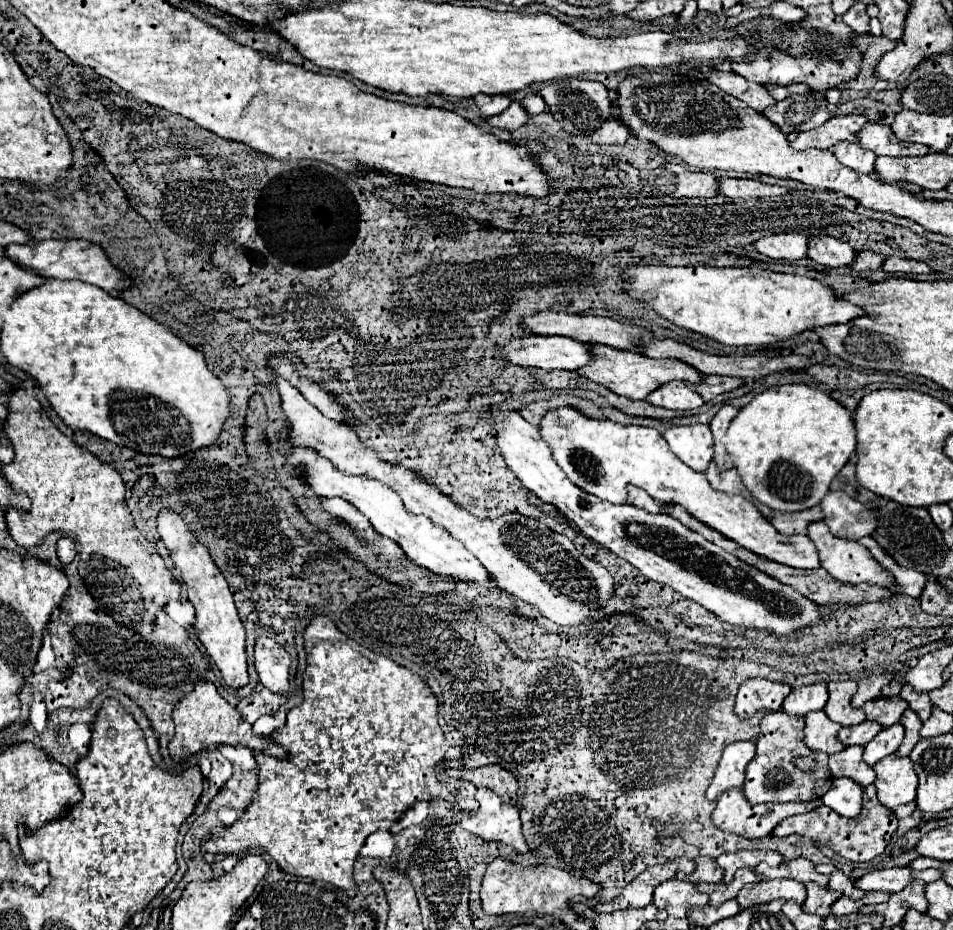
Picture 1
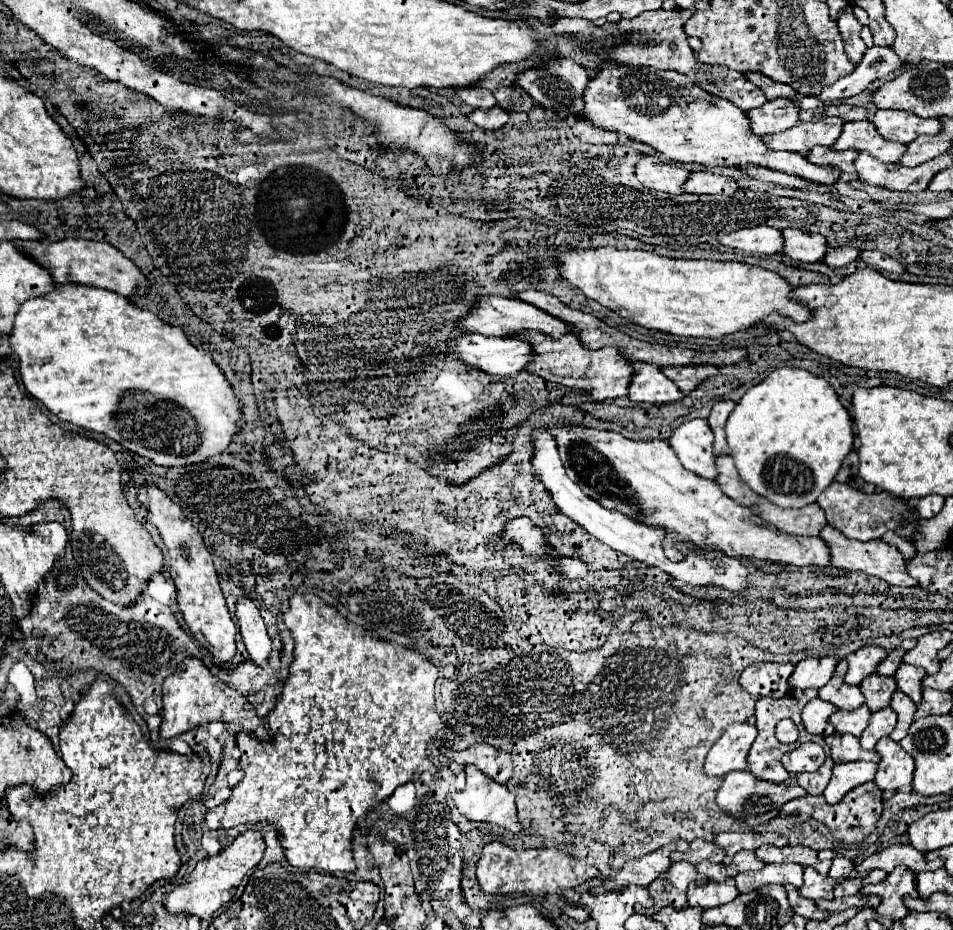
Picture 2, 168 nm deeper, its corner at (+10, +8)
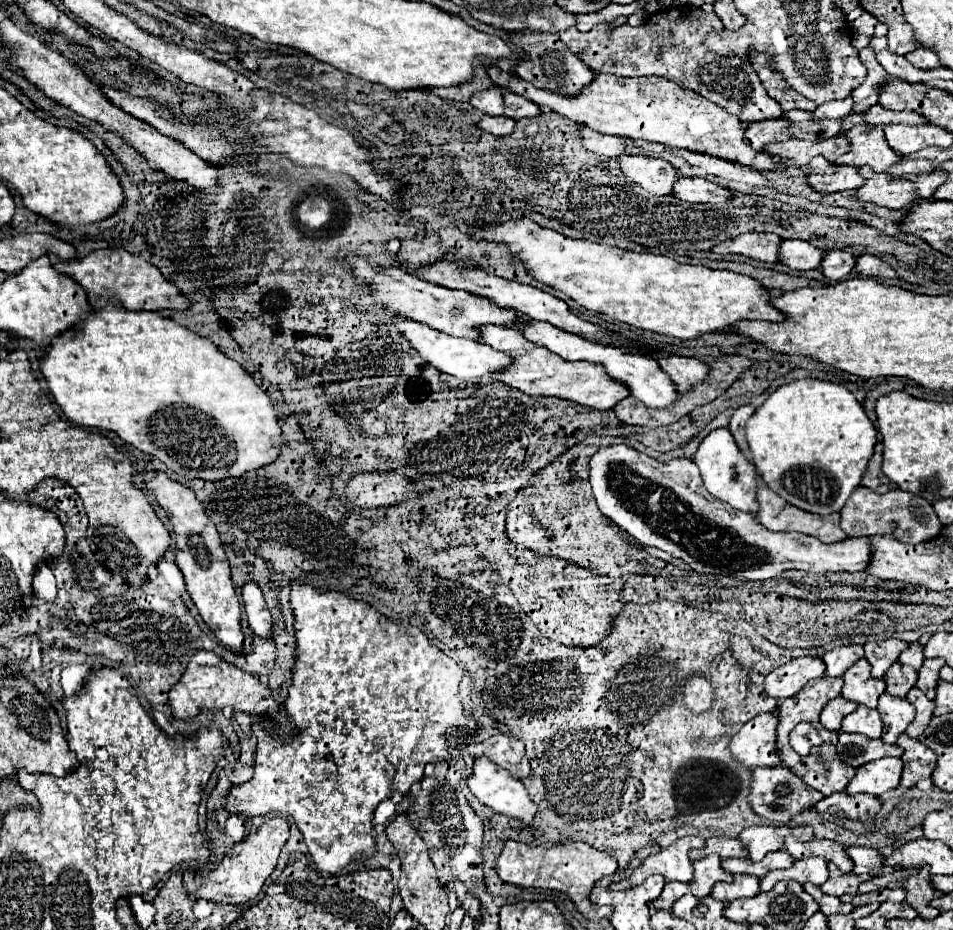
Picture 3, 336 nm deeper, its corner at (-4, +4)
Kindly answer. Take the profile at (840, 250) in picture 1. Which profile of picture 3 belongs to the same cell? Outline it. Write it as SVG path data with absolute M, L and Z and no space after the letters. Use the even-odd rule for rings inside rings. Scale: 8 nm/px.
M782 240L780 244L780 262L792 270L810 270L818 268L824 258L822 248L814 248L806 240Z

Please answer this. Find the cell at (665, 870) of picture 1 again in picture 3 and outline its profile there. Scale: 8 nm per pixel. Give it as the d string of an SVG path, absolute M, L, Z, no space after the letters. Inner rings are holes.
M686 836L674 842L670 848L646 858L630 876L630 884L638 886L652 874L662 874L666 882L690 882L692 880L692 862L688 850L704 848L704 840L696 836Z

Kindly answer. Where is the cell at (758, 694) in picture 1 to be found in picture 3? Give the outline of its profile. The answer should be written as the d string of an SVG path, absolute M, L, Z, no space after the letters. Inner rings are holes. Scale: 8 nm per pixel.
M796 658L788 664L772 670L766 680L764 688L766 694L772 698L790 698L796 696L810 680L818 680L824 676L824 664L820 658Z

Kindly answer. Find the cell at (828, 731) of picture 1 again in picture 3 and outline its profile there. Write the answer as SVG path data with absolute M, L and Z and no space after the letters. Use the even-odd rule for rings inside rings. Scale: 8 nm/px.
M840 696L830 700L830 704L824 706L822 714L820 714L820 724L830 730L830 732L840 732L840 722L844 716L848 716L850 712L856 710L858 704L854 702L848 702L848 700L842 700Z

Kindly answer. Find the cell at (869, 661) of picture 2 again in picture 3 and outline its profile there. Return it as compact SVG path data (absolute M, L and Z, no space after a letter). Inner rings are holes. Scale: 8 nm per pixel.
M890 638L884 642L872 642L872 644L864 644L866 650L866 660L872 666L872 678L882 678L886 674L886 670L898 660L900 652L906 650L906 642L898 640L898 638Z

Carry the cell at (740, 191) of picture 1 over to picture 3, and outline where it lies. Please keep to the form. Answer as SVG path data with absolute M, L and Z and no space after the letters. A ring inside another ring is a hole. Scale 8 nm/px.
M680 178L674 184L676 198L686 202L704 202L704 204L722 204L724 200L730 200L734 196L734 190L728 190L716 182L710 182L708 178Z

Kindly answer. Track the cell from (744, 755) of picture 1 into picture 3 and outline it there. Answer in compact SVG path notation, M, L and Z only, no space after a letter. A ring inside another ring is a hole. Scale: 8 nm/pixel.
M758 714L750 722L746 722L740 732L730 740L730 752L732 756L746 768L758 768L758 766L778 766L778 754L774 752L774 740L776 740L776 724L778 714Z

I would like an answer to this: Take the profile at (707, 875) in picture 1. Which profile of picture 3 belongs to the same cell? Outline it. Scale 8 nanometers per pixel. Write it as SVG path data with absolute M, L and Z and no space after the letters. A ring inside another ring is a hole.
M708 838L702 850L690 850L690 858L698 860L708 854L718 854L720 858L746 858L746 848L738 838Z

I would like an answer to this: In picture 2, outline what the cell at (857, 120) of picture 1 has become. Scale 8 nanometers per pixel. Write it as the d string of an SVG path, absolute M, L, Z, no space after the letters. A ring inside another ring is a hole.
M824 118L822 122L800 122L790 130L764 136L768 148L806 154L812 146L832 146L842 132L840 118Z

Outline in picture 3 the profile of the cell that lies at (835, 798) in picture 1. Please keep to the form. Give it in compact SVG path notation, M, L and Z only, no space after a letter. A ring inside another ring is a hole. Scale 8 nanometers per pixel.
M880 758L858 768L854 778L846 784L844 792L848 796L860 794L860 792L880 796L886 790L892 790L900 784L900 774L902 774L900 758Z

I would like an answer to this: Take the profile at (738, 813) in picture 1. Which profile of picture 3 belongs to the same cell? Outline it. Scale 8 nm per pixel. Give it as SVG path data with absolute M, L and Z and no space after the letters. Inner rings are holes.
M774 766L774 768L754 768L752 772L752 782L750 782L750 794L748 794L748 804L750 808L770 820L772 824L788 824L798 812L812 808L818 800L822 800L824 796L810 788L808 784L804 784L798 776L794 776L788 768L784 766Z

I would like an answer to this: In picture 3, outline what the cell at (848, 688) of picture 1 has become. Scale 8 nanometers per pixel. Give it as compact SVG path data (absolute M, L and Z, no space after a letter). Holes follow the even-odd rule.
M866 658L858 660L854 666L846 670L844 688L842 688L844 700L876 708L882 692L884 692L884 680L874 680L870 676L870 664Z

